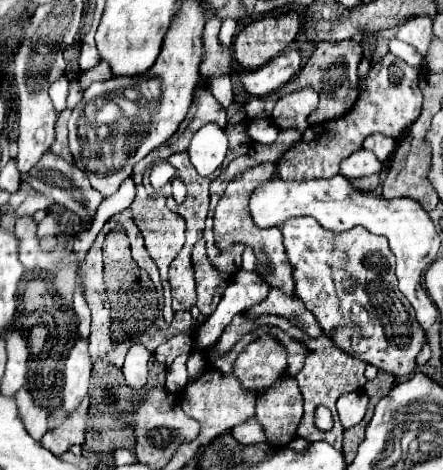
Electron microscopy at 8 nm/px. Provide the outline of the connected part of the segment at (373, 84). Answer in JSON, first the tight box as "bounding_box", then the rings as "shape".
{"bounding_box":[277,53,423,181],"shape":[[[387,53],[383,61],[375,63],[367,77],[367,87],[361,93],[359,101],[353,105],[353,109],[331,121],[329,131],[321,135],[319,139],[313,139],[311,143],[299,141],[281,157],[277,163],[277,175],[285,181],[305,181],[305,179],[331,179],[339,173],[339,165],[343,159],[347,159],[351,153],[361,149],[361,143],[365,137],[373,133],[387,133],[391,137],[401,137],[403,131],[417,121],[423,105],[421,91],[417,87],[417,67],[409,67],[403,59],[395,57],[393,53]]]}

